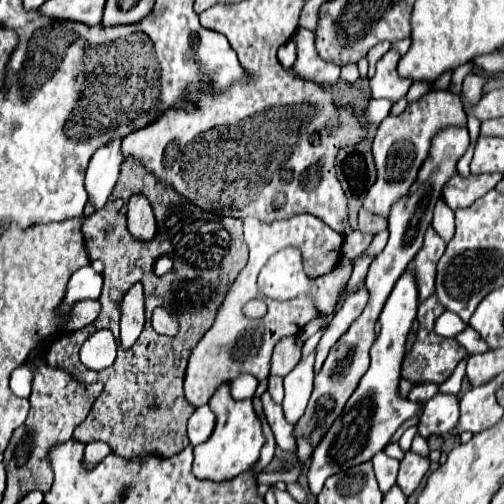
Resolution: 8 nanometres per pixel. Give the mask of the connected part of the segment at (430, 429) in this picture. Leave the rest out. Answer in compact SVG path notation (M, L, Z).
M437 393L435 397L431 397L427 403L425 403L425 411L421 415L421 421L419 421L419 433L423 437L429 437L431 433L435 435L449 435L455 425L459 425L459 397L457 395L451 395L451 393Z

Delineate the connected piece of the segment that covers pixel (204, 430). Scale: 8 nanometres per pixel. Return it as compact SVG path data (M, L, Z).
M209 405L197 407L195 413L189 417L189 425L187 425L187 437L191 445L199 445L207 441L209 435L213 433L213 427L215 427L215 415L209 409Z

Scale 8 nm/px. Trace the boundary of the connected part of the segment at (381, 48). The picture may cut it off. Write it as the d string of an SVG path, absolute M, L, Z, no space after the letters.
M381 41L379 45L375 45L375 47L367 53L367 59L369 59L369 77L375 73L375 63L377 63L377 59L381 59L389 49L391 49L391 43Z

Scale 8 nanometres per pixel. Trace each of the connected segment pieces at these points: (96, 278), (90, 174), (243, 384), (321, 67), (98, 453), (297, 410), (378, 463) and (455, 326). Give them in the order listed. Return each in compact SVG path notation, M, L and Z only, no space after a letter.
M91 265L75 271L71 277L71 283L67 283L67 291L65 291L61 305L55 309L55 315L61 321L69 319L69 313L75 307L75 303L79 303L83 299L99 299L101 285L103 285L103 277L99 273L95 273Z
M113 141L97 149L95 155L91 157L87 171L85 171L85 189L87 189L89 201L93 203L95 211L105 207L107 197L111 195L117 183L121 163L123 163L121 141Z
M241 375L239 379L231 381L231 391L235 393L235 399L251 399L257 389L257 381L251 375Z
M297 29L293 35L293 41L297 45L297 59L291 67L293 75L299 79L315 81L315 83L335 83L339 81L339 65L323 61L313 45L313 33L309 29Z
M89 443L89 445L85 445L83 465L85 465L85 467L95 467L95 465L97 465L99 461L103 461L109 453L111 453L109 445L105 445L105 443Z
M311 353L307 359L303 359L287 377L285 377L285 399L283 399L283 411L285 417L291 425L299 421L303 415L307 401L311 397L314 385L314 366L315 353Z
M379 451L373 457L373 465L375 465L375 475L377 475L377 481L379 481L379 487L381 487L383 493L387 493L391 489L391 485L395 483L399 461L391 459L383 451Z
M445 311L437 317L435 321L435 333L439 335L455 335L457 331L463 331L465 323L459 319L459 315L451 313L451 311Z

